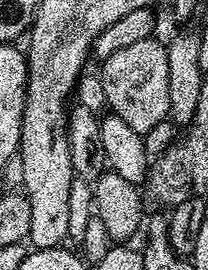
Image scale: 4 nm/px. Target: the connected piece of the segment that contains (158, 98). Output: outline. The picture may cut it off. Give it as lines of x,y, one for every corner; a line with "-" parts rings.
153,37
138,41
135,45
126,45
126,49
118,49
110,53
102,61
102,69
98,74
102,81
102,89
106,93
106,104
111,114
122,117
130,129
144,135
158,121
169,118
170,109
170,61
167,46

